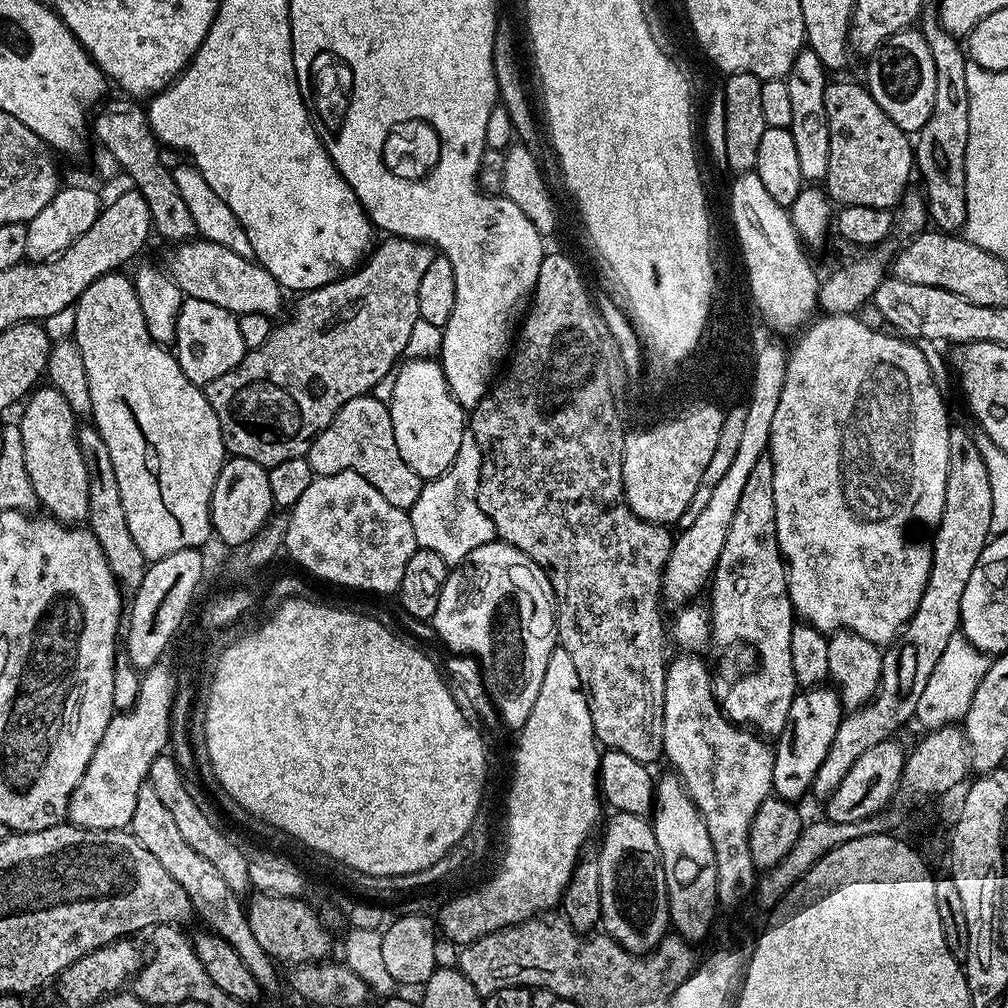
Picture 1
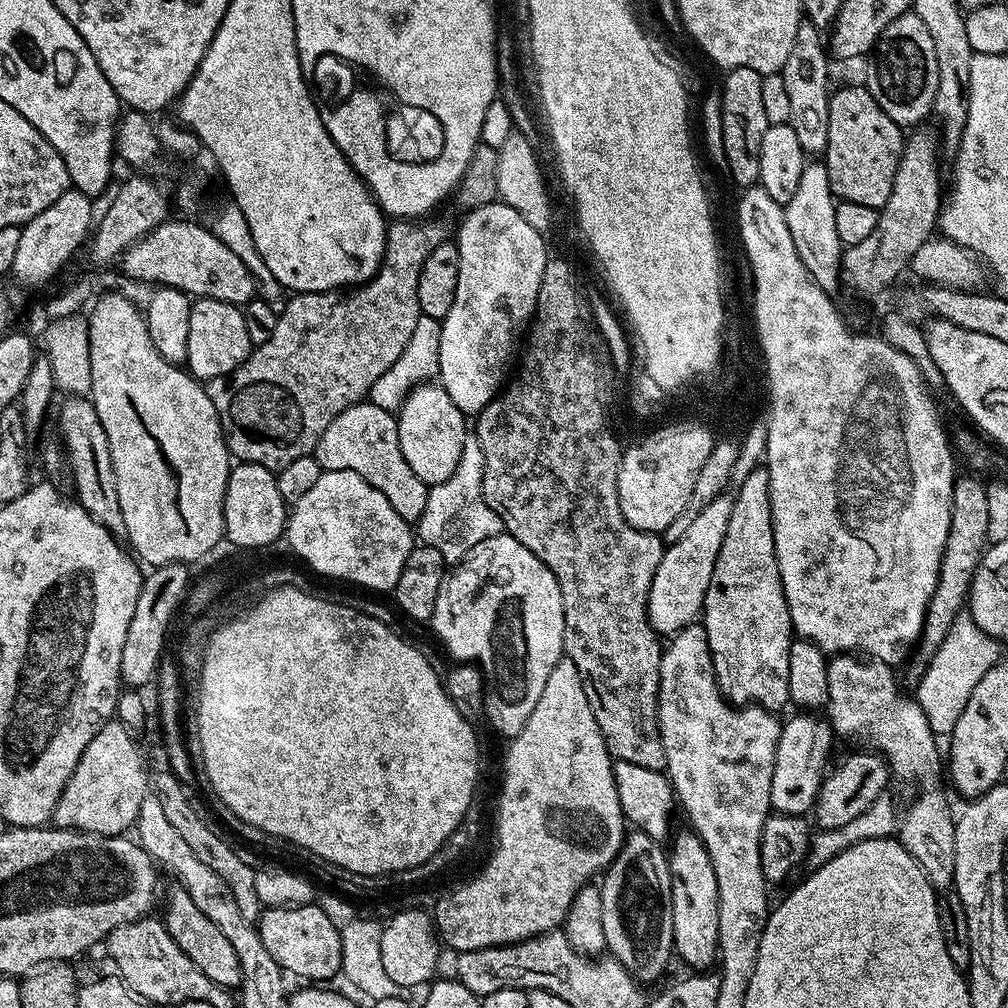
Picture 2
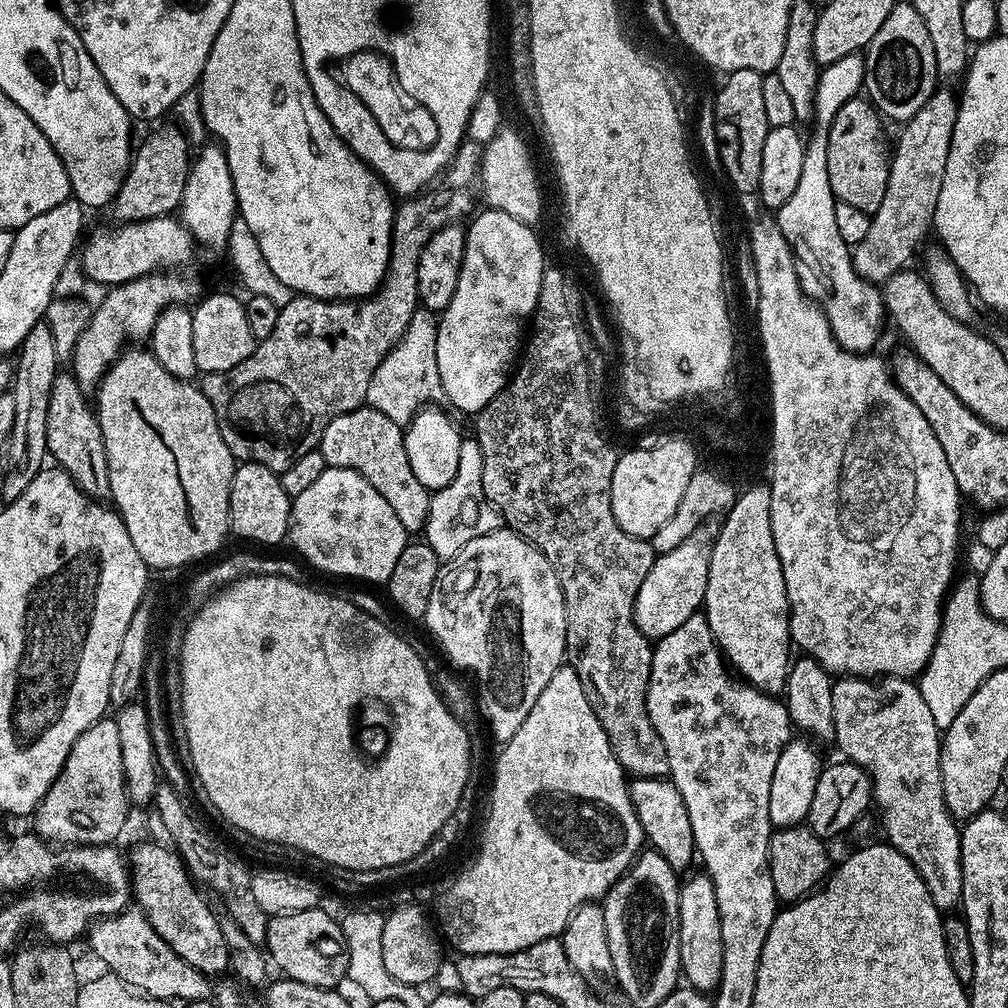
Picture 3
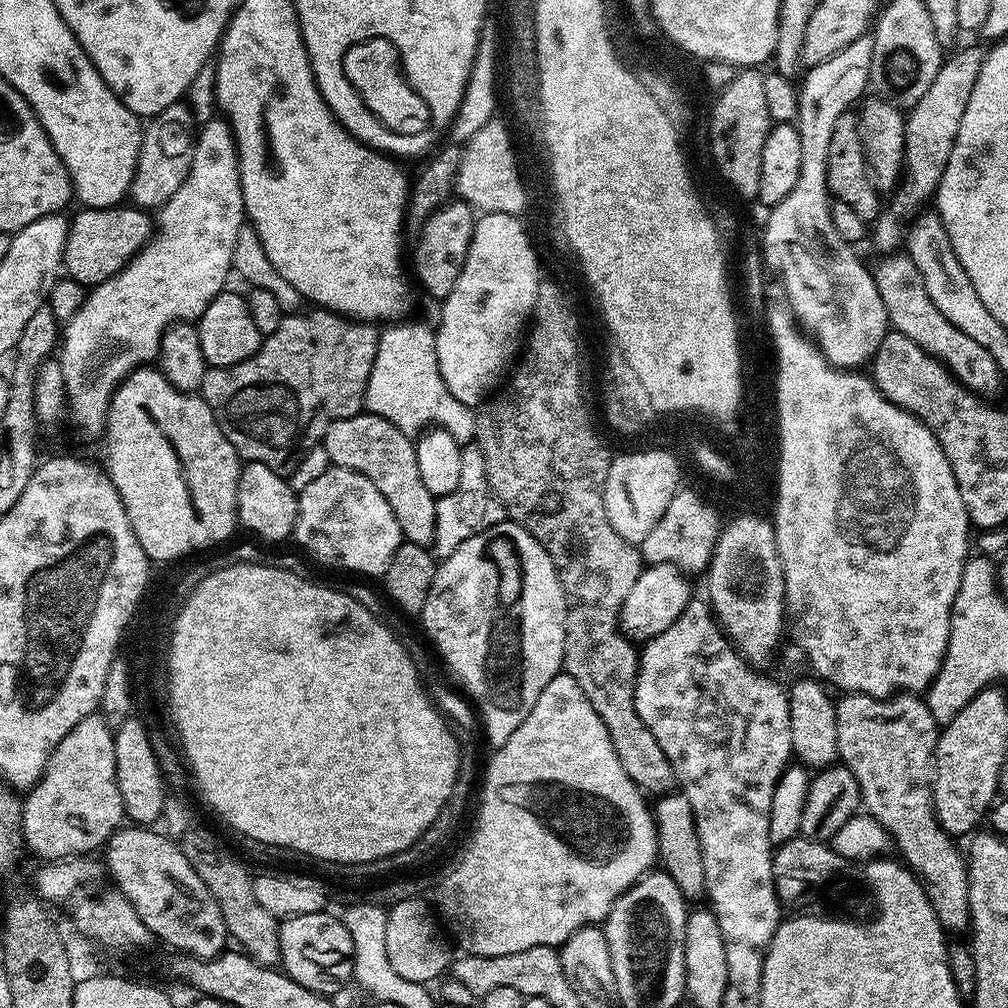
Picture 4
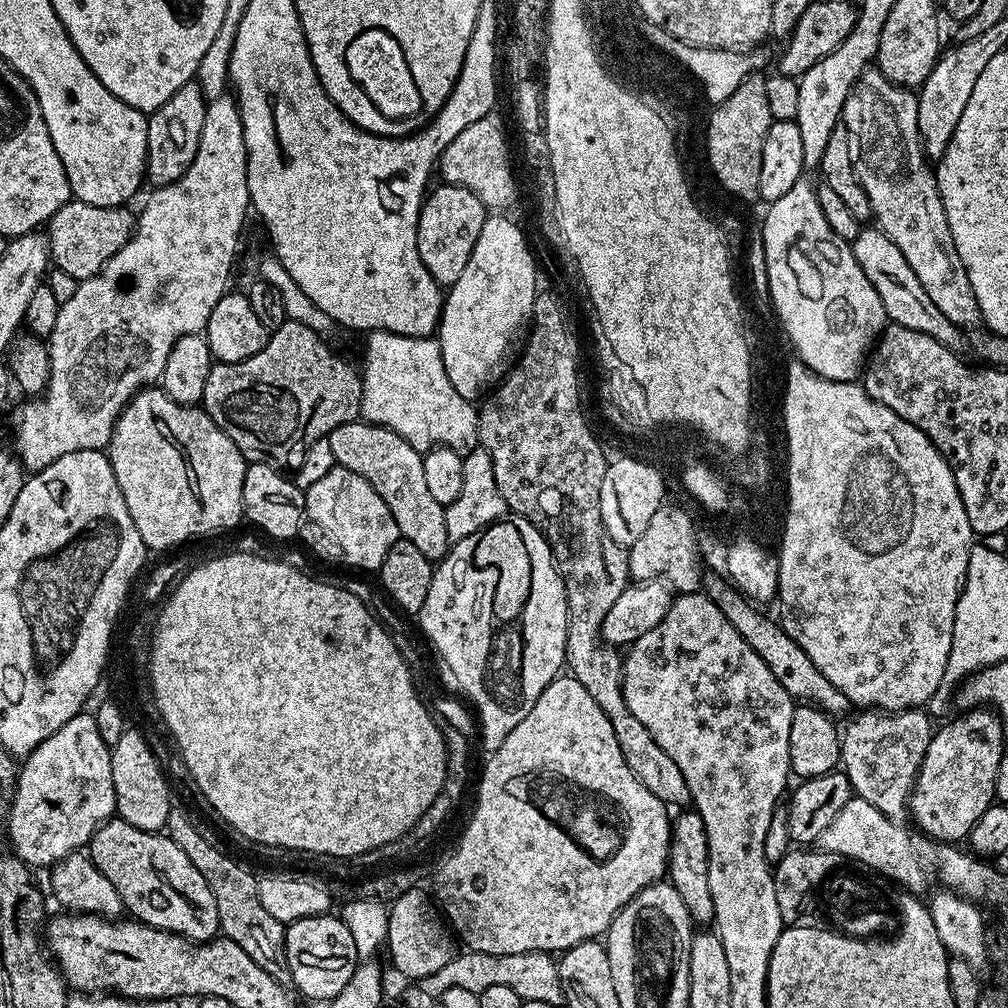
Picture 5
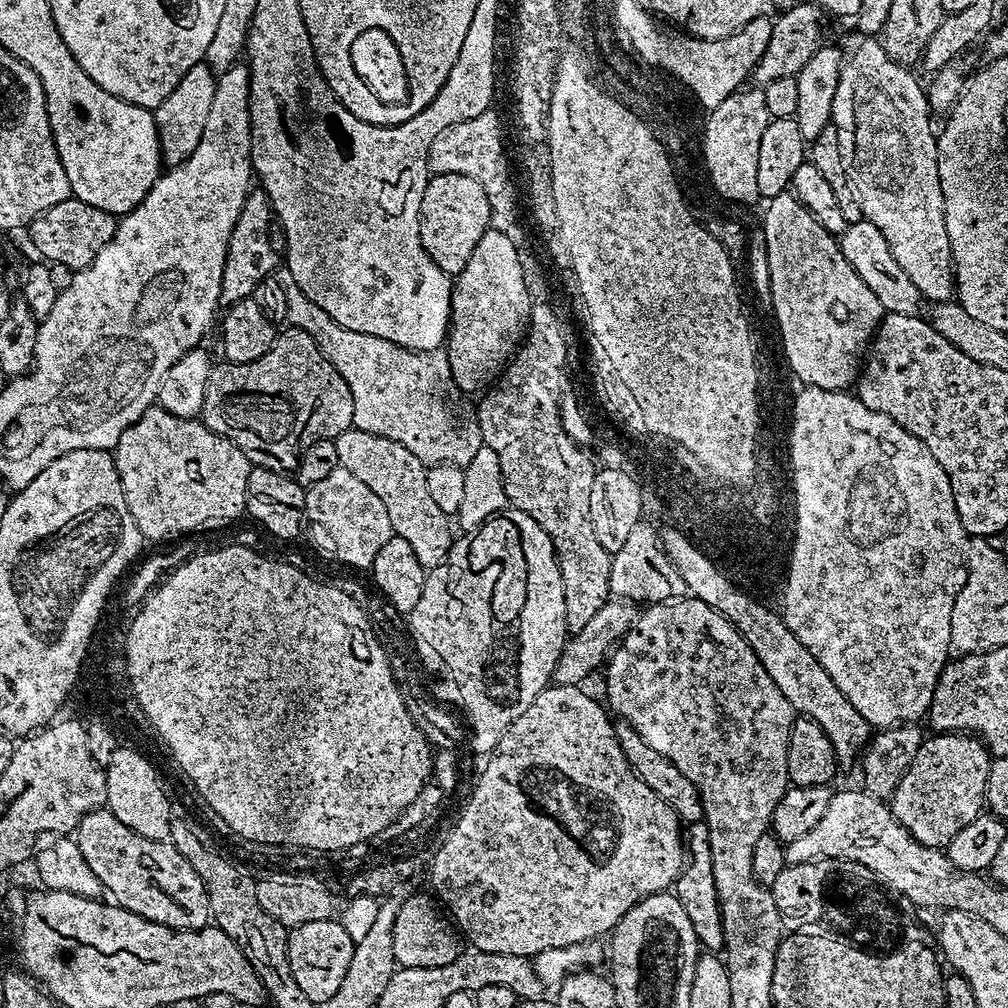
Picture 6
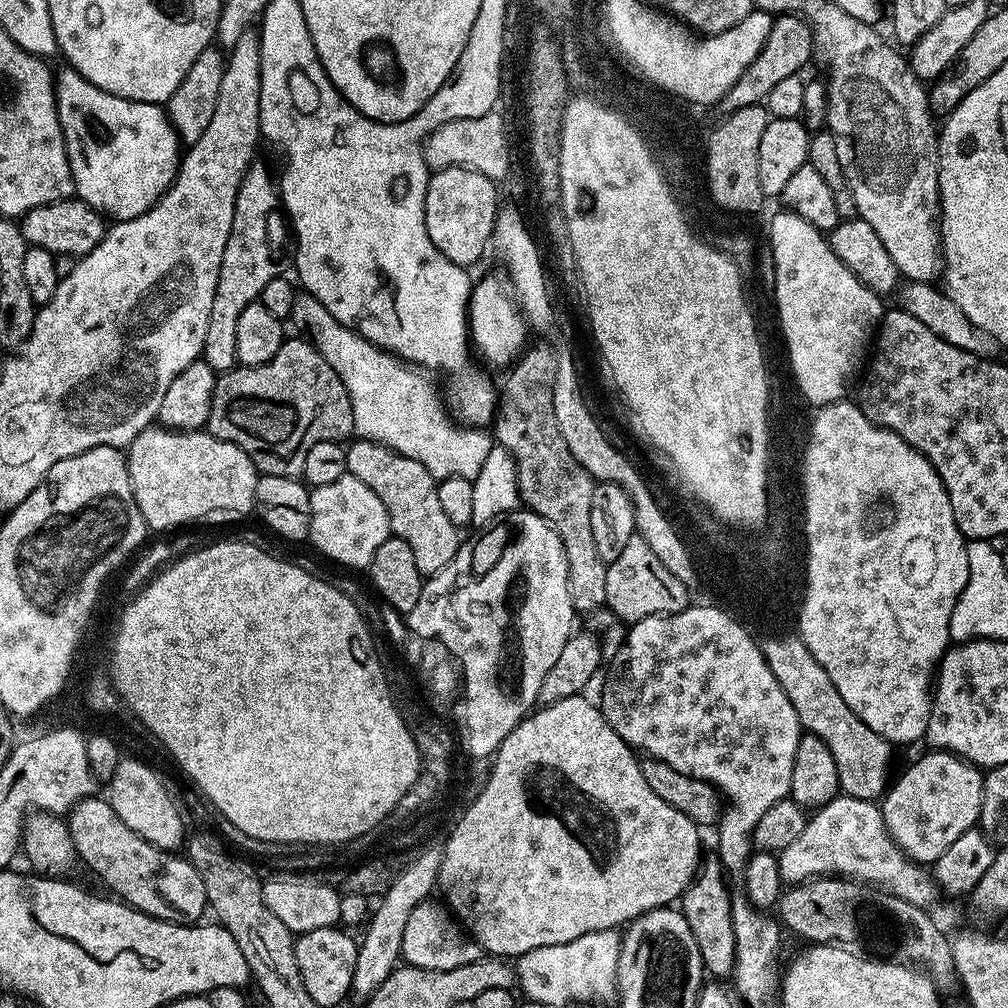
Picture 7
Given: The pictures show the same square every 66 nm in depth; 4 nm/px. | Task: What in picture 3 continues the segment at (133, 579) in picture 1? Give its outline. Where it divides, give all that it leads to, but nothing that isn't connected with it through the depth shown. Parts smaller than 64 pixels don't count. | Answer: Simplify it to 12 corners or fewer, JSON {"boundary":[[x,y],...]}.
{"boundary":[[71,374],[46,406],[51,457],[90,499],[112,495],[100,418]]}

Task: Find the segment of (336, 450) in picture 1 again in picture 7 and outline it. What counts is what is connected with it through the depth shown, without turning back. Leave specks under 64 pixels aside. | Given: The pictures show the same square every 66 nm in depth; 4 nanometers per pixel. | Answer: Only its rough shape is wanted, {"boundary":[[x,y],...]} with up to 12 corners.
{"boundary":[[353,439],[347,475],[382,498],[392,535],[421,577],[445,568],[462,536],[426,466]]}

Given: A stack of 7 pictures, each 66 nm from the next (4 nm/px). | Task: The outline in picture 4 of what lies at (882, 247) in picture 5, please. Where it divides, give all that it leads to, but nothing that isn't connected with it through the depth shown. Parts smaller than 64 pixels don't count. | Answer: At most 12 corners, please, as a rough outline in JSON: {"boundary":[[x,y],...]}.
{"boundary":[[906,254],[871,269],[889,325],[985,398],[1002,373]]}

